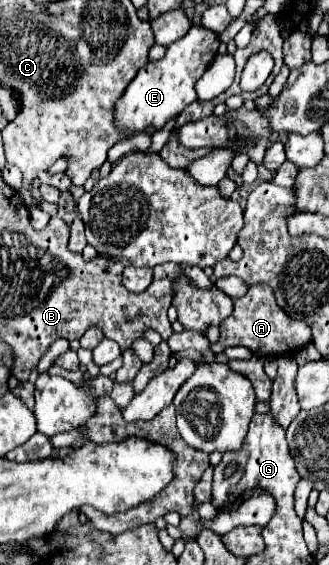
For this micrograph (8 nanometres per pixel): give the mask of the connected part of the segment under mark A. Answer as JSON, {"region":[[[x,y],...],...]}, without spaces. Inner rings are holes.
{"region":[[[260,282],[260,284],[250,286],[250,290],[242,298],[234,300],[234,312],[226,320],[222,320],[220,338],[218,342],[210,344],[210,350],[216,354],[222,354],[228,346],[244,346],[256,356],[278,358],[282,354],[294,354],[298,346],[306,346],[306,342],[310,340],[312,340],[310,326],[306,326],[306,322],[292,320],[276,304],[272,288]]]}

